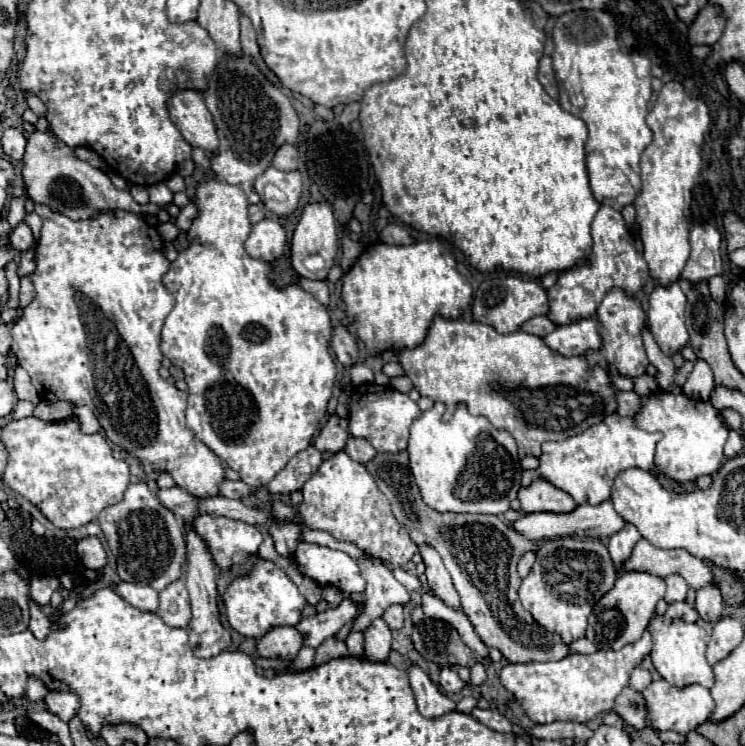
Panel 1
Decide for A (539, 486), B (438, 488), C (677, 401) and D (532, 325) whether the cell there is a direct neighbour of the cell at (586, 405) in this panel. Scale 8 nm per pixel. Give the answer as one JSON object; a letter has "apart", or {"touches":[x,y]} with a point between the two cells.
{"A":"apart","B":{"touches":[487,419]},"C":"apart","D":{"touches":[530,333]}}

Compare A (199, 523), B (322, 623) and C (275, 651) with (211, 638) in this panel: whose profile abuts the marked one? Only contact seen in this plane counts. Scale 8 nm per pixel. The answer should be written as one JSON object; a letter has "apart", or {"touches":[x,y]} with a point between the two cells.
{"A":{"touches":[204,542]},"B":"apart","C":"apart"}

